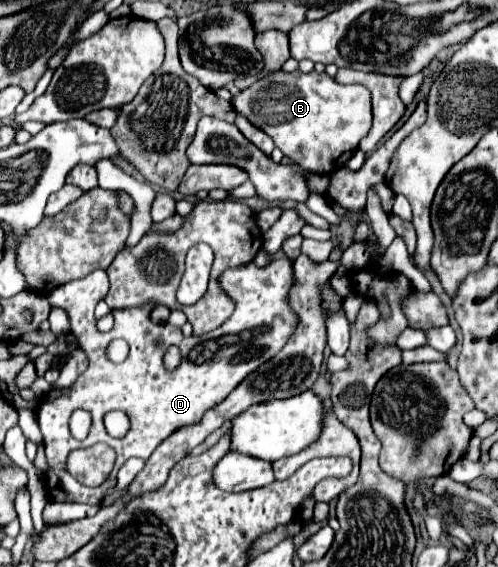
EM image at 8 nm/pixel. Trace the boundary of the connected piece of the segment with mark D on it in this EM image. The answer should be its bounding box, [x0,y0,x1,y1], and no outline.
[35,259,299,505]

